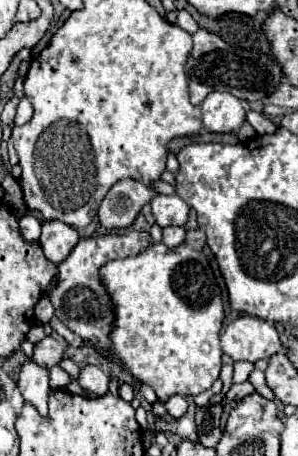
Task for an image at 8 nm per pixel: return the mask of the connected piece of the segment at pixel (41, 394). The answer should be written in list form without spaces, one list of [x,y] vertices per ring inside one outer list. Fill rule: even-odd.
[[[27,360],[21,366],[17,388],[19,388],[21,396],[23,396],[23,400],[33,404],[37,408],[37,412],[43,418],[47,418],[47,398],[49,398],[49,392],[51,392],[49,370],[35,364],[33,360]]]

